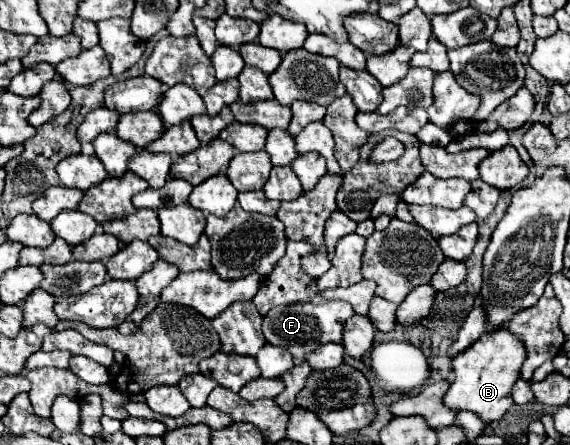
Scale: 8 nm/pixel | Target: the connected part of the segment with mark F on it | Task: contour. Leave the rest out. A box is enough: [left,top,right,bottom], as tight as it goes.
[262,297,354,365]

